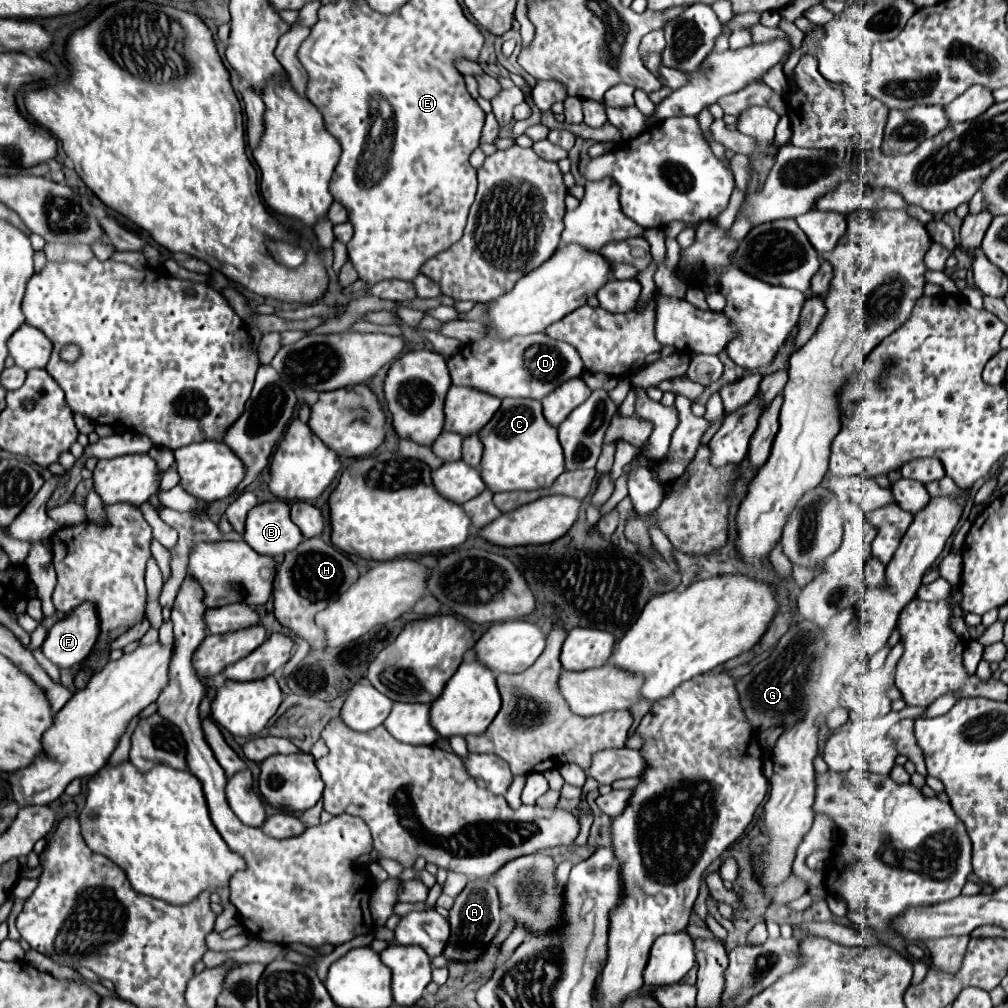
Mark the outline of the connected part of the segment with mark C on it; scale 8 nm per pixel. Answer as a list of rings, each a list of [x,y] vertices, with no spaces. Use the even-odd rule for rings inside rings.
[[[502,399],[500,409],[494,413],[488,425],[484,425],[478,437],[484,445],[482,477],[492,493],[548,487],[566,471],[558,429],[544,419],[540,401]]]

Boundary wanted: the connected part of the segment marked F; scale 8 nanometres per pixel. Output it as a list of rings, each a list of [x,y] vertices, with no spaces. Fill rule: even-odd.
[[[84,601],[84,605],[64,615],[42,643],[42,653],[58,667],[72,669],[84,661],[100,635],[100,621],[96,621],[96,609]]]

